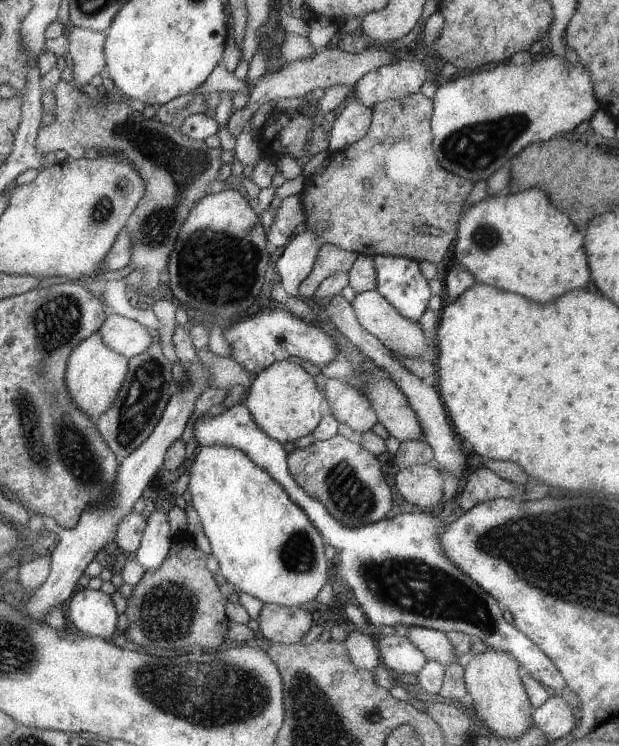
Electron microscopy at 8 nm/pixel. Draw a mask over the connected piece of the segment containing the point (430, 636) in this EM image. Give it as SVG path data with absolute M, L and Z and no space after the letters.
M408 627L407 639L428 661L439 662L441 666L457 663L459 656L455 655L444 632L425 627Z

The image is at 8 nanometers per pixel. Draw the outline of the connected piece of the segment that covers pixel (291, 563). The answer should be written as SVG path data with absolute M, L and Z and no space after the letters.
M213 444L213 446L198 445L198 447L199 450L195 452L193 460L185 464L185 473L187 478L189 478L186 489L189 492L188 495L191 496L191 508L197 513L203 534L205 534L209 542L210 553L217 559L218 572L221 573L221 576L223 576L227 583L233 584L237 592L248 594L253 598L257 598L257 600L261 600L262 603L300 607L303 602L314 602L315 596L325 585L325 580L327 580L327 562L323 558L323 544L321 544L323 538L319 536L320 532L311 524L311 521L301 508L285 494L283 487L277 484L263 468L253 464L247 454L243 454L241 450L237 450L233 446Z

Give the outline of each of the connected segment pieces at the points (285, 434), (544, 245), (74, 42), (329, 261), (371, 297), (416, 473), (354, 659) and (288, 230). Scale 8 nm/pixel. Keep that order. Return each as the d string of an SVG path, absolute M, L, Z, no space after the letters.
M285 359L272 362L254 376L243 403L261 432L282 445L309 434L325 412L324 395L317 389L313 376L301 365Z
M533 187L513 194L503 191L486 196L465 209L456 223L456 237L451 250L461 268L467 270L475 282L545 304L563 292L583 288L591 278L586 254L582 250L582 235L571 220L551 204L544 189Z
M71 27L69 32L69 36L67 36L67 50L69 56L71 57L71 70L73 72L70 83L79 90L80 96L84 96L81 93L81 88L85 86L85 84L89 83L95 75L99 75L102 71L105 70L105 58L103 54L103 41L105 40L106 31L92 31L84 28Z
M325 243L318 250L312 264L312 269L298 286L298 297L308 298L327 276L335 272L347 272L357 254Z
M373 290L356 293L350 304L357 322L397 356L423 359L430 359L434 356L434 345L425 340L425 334L419 323L403 318L379 292Z
M428 463L398 468L393 486L401 498L417 506L429 508L442 500L443 480L439 471Z
M351 632L344 640L345 654L357 670L373 670L379 664L379 652L373 637L362 632Z
M293 194L283 198L275 212L273 224L266 230L266 240L271 246L283 246L291 239L295 226L303 222L303 206L300 194Z

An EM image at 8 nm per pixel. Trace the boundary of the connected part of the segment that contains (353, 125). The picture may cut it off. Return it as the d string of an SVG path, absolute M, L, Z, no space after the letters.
M355 96L344 100L339 116L333 122L328 138L328 150L341 152L347 144L357 142L369 130L372 122L372 109L365 108L357 102Z

